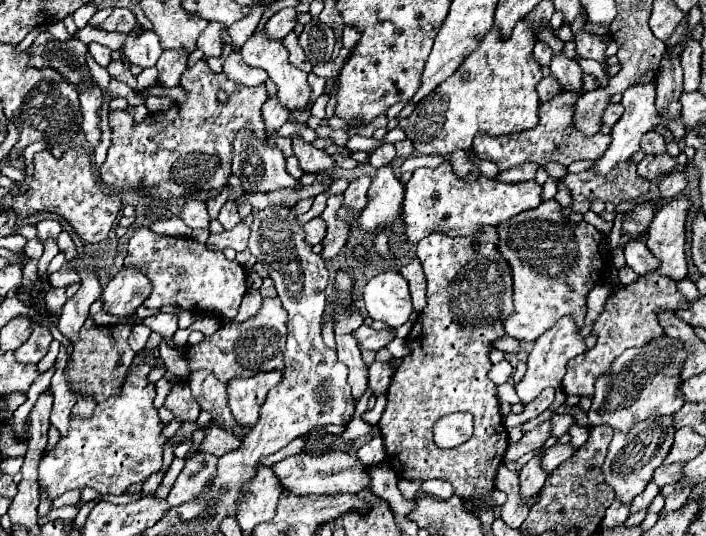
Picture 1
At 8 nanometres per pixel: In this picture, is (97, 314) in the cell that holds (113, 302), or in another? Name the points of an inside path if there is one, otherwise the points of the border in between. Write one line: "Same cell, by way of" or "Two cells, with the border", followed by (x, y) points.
Two cells, with the border (99, 298), (102, 300), (102, 304), (104, 304), (102, 310), (106, 314), (110, 314), (114, 318), (130, 316)

